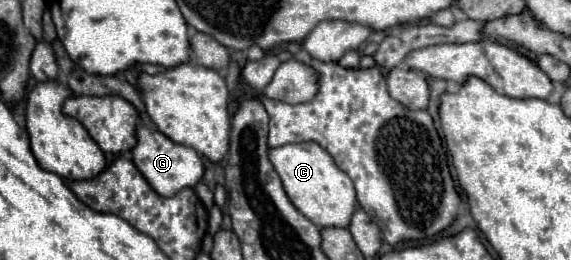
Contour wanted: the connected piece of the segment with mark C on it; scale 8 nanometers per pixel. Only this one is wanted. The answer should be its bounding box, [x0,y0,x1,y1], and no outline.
[269,142,357,230]

